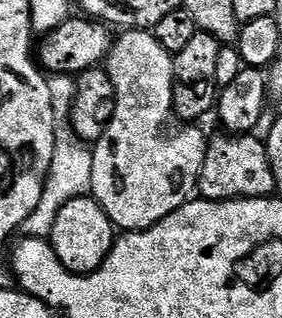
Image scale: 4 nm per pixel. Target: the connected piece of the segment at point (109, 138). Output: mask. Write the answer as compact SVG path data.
M124 30L121 38L111 43L111 53L106 58L106 69L116 89L116 111L104 136L92 150L92 189L97 202L108 214L113 227L124 232L147 230L180 209L197 193L200 169L204 163L206 134L200 130L180 130L173 138L160 138L168 117L173 117L172 102L173 55L158 44L155 33L146 30Z

